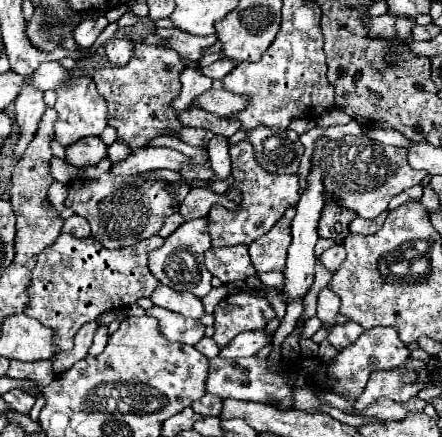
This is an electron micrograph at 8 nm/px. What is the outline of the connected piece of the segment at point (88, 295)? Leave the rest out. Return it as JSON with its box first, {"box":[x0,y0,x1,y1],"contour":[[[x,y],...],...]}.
{"box":[24,233,162,351],"contour":[[[62,233],[54,245],[38,255],[28,285],[30,301],[26,303],[24,313],[54,329],[54,345],[58,345],[58,351],[70,351],[74,347],[72,339],[84,323],[94,321],[108,309],[118,309],[132,305],[142,297],[150,297],[158,287],[158,279],[150,275],[148,253],[162,243],[162,237],[150,237],[126,249],[106,249],[92,237],[76,239]]]}

